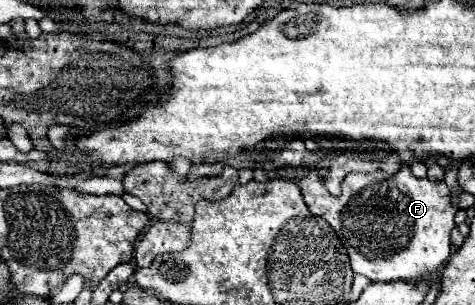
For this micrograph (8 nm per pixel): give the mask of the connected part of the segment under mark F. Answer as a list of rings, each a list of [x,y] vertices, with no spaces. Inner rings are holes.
[[[402,164],[396,174],[388,174],[384,170],[376,170],[370,174],[346,174],[342,180],[340,196],[332,196],[326,186],[324,178],[318,170],[302,168],[302,176],[296,176],[296,184],[302,190],[302,198],[314,216],[324,218],[338,238],[342,240],[344,248],[350,256],[350,266],[356,274],[366,276],[372,282],[394,282],[406,280],[416,282],[428,278],[438,272],[448,262],[450,256],[450,232],[456,226],[454,214],[458,206],[452,204],[454,192],[444,180],[430,180],[430,178],[416,178],[408,164]]]

